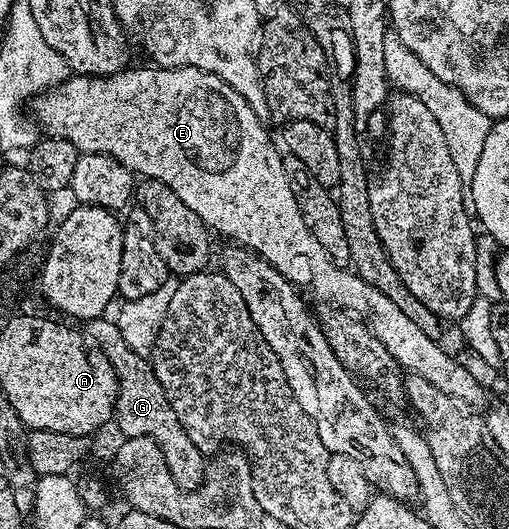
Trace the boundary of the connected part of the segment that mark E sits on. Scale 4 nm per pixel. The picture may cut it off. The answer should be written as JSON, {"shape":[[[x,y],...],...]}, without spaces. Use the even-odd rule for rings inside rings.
{"shape":[[[131,65],[122,71],[118,71],[116,75],[72,74],[58,87],[52,87],[50,91],[45,91],[42,95],[36,95],[33,100],[33,108],[35,107],[35,115],[39,118],[40,124],[38,123],[38,126],[41,131],[41,126],[43,126],[42,134],[53,138],[64,138],[65,141],[72,142],[80,153],[101,153],[102,155],[113,157],[118,163],[125,165],[125,169],[129,169],[136,176],[144,179],[156,179],[165,185],[169,185],[169,189],[173,189],[173,193],[177,193],[177,197],[181,197],[181,201],[185,201],[185,205],[189,205],[189,209],[193,209],[193,213],[197,213],[197,217],[201,217],[203,224],[214,232],[216,236],[218,236],[217,234],[224,235],[227,241],[234,241],[238,246],[245,247],[248,251],[254,251],[259,258],[264,259],[269,265],[273,265],[273,269],[277,269],[277,273],[281,273],[281,277],[285,277],[285,281],[289,281],[296,289],[302,289],[308,296],[311,294],[313,298],[320,299],[323,303],[331,303],[327,305],[332,308],[346,311],[366,320],[367,328],[385,345],[385,349],[398,361],[400,368],[404,372],[417,377],[425,377],[425,381],[429,381],[429,385],[441,389],[441,393],[449,393],[449,397],[457,397],[466,403],[479,405],[479,402],[483,399],[483,387],[475,380],[474,373],[465,364],[458,363],[451,355],[446,355],[438,347],[440,344],[436,340],[427,337],[420,329],[417,329],[416,325],[413,325],[413,322],[409,321],[409,318],[405,317],[405,314],[397,309],[397,305],[393,305],[393,301],[389,301],[389,297],[385,297],[385,293],[373,289],[373,285],[369,285],[360,275],[355,274],[354,270],[338,267],[329,257],[329,253],[325,253],[325,249],[321,249],[321,244],[313,237],[309,225],[305,225],[305,217],[301,217],[301,209],[297,209],[297,197],[293,197],[293,189],[289,189],[289,177],[285,177],[285,165],[283,164],[283,155],[280,148],[278,146],[275,148],[271,144],[271,135],[263,128],[265,126],[264,120],[259,119],[257,113],[253,113],[253,109],[247,104],[245,97],[241,97],[241,93],[237,93],[237,89],[230,87],[221,77],[196,67],[146,66],[134,67],[134,65]]]}

